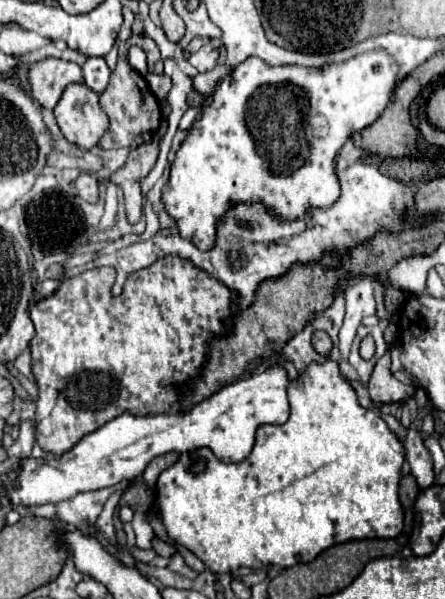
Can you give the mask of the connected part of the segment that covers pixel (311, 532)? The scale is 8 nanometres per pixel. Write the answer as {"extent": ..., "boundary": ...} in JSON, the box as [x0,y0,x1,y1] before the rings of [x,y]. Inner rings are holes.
{"extent":[156,360,406,574],"boundary":[[[326,360],[322,364],[312,362],[306,366],[306,370],[296,378],[296,384],[288,384],[288,402],[290,402],[290,418],[286,424],[280,426],[260,426],[256,434],[256,444],[252,454],[236,464],[224,464],[220,462],[208,448],[200,448],[192,454],[182,454],[180,460],[164,470],[158,478],[156,486],[156,510],[162,516],[162,522],[168,530],[168,536],[192,550],[200,560],[206,564],[208,570],[224,574],[224,572],[234,572],[240,566],[246,568],[264,568],[264,566],[280,566],[280,568],[290,568],[300,562],[312,562],[322,550],[348,542],[348,540],[360,540],[360,538],[396,538],[402,532],[402,506],[399,500],[399,484],[402,478],[402,464],[406,458],[406,448],[402,440],[388,428],[388,424],[376,416],[372,410],[366,410],[358,404],[358,396],[350,382],[342,376],[340,366],[336,360]],[[194,460],[206,460],[206,468],[200,474],[194,474],[190,470],[190,464]]]}

